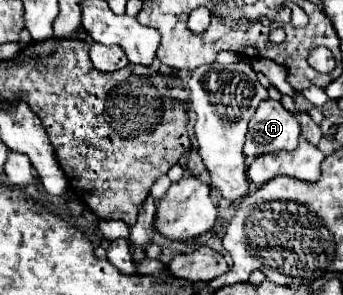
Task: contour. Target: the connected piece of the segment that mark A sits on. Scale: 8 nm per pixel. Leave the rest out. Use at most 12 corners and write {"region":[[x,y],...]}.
{"region":[[263,100],[249,120],[243,154],[295,150],[299,122]]}

